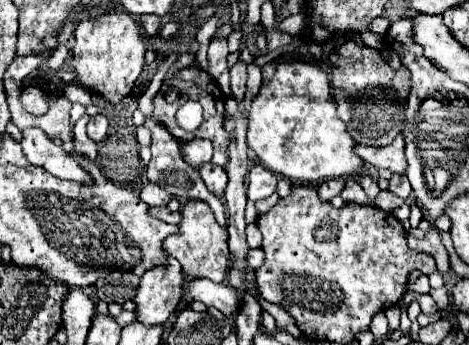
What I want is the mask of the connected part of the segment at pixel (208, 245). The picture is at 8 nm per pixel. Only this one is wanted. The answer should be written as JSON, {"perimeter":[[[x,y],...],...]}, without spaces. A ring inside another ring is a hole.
{"perimeter":[[[189,201],[181,213],[183,213],[183,221],[179,225],[179,235],[167,237],[163,249],[181,263],[183,281],[211,279],[215,283],[223,283],[229,277],[229,269],[231,269],[227,229],[223,229],[215,221],[211,207],[203,201]]]}

